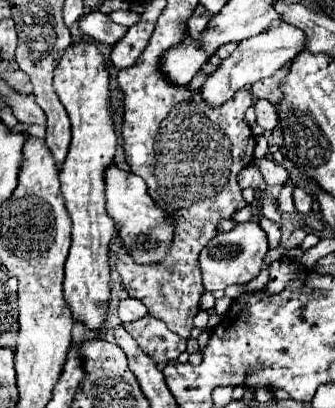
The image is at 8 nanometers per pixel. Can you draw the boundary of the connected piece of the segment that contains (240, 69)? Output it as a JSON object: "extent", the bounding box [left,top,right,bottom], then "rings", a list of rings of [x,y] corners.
{"extent":[200,22,306,106],"rings":[[[284,22],[254,38],[242,40],[238,44],[238,48],[232,52],[232,56],[222,60],[218,64],[218,68],[206,76],[206,80],[200,88],[202,100],[206,100],[206,104],[210,104],[210,106],[222,106],[222,102],[230,100],[240,88],[248,88],[254,82],[258,82],[260,78],[272,76],[276,70],[286,66],[304,48],[306,48],[306,36],[298,28],[292,28],[290,24],[284,24]]]}

